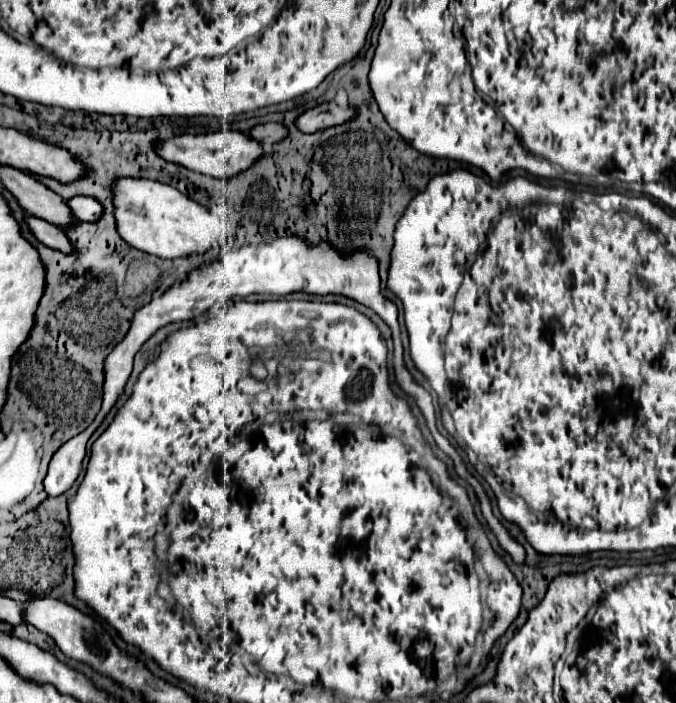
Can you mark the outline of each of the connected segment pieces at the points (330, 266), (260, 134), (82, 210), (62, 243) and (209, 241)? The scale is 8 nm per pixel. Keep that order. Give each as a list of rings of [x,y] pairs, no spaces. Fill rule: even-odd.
[[[280,238],[272,244],[264,244],[264,246],[242,246],[238,250],[226,250],[222,252],[220,260],[214,264],[208,264],[200,270],[194,270],[192,278],[188,278],[188,282],[184,282],[184,286],[176,286],[176,290],[168,290],[168,294],[164,294],[164,298],[156,298],[156,302],[150,302],[148,306],[140,308],[136,312],[136,318],[132,320],[132,330],[126,334],[126,338],[120,342],[120,346],[116,346],[112,350],[112,354],[106,358],[104,362],[104,372],[106,372],[106,380],[104,380],[104,402],[102,402],[102,410],[96,416],[96,420],[92,422],[92,426],[88,430],[84,430],[84,434],[78,434],[76,438],[72,438],[70,442],[66,442],[52,458],[48,474],[44,478],[44,488],[48,492],[48,496],[60,496],[64,494],[78,478],[80,470],[82,470],[82,460],[86,456],[86,442],[90,440],[90,436],[98,430],[98,426],[102,424],[102,420],[106,418],[106,414],[112,410],[112,406],[118,402],[118,398],[124,392],[124,386],[132,374],[132,360],[134,354],[142,348],[142,344],[162,326],[172,324],[172,322],[186,322],[192,320],[192,316],[202,316],[206,310],[210,310],[210,306],[214,302],[226,302],[232,298],[246,298],[250,294],[270,294],[270,296],[288,296],[294,292],[306,292],[306,294],[318,294],[318,296],[326,296],[326,294],[342,294],[346,298],[352,298],[364,306],[368,306],[370,310],[374,310],[390,328],[392,332],[392,340],[394,340],[394,358],[392,358],[392,371],[394,383],[408,396],[415,397],[415,403],[424,420],[426,426],[438,446],[438,450],[442,450],[454,464],[454,472],[466,480],[472,490],[476,492],[476,498],[480,502],[482,514],[492,530],[492,534],[496,536],[500,548],[512,556],[512,560],[516,564],[524,562],[524,548],[512,540],[512,536],[508,534],[508,530],[498,522],[498,518],[494,518],[492,508],[490,508],[490,500],[484,494],[478,478],[474,474],[468,472],[468,468],[464,466],[464,462],[460,460],[458,452],[454,450],[454,446],[438,432],[436,428],[436,415],[433,405],[432,395],[419,383],[415,383],[413,376],[406,370],[404,360],[402,360],[402,342],[400,342],[400,328],[398,328],[398,310],[396,306],[386,300],[380,294],[380,276],[378,276],[378,266],[374,258],[368,258],[368,254],[356,254],[356,258],[340,258],[340,254],[332,254],[332,250],[320,250],[316,246],[312,246],[310,242],[304,242],[302,238]]]
[[[270,122],[270,124],[262,124],[262,126],[256,126],[250,136],[256,136],[258,142],[262,142],[262,146],[268,150],[272,144],[284,140],[288,136],[288,128],[284,124],[276,124],[276,122]]]
[[[88,196],[70,198],[68,206],[72,206],[72,212],[76,214],[76,218],[80,218],[80,222],[98,222],[100,216],[104,214],[102,204],[96,202],[96,198],[88,198]]]
[[[26,216],[26,222],[28,222],[30,230],[34,232],[34,236],[42,244],[46,244],[46,246],[50,246],[54,250],[60,250],[64,254],[74,254],[76,252],[74,244],[68,240],[68,236],[66,236],[64,230],[60,230],[60,228],[52,226],[52,224],[44,222],[44,220],[40,220],[40,218],[32,218],[32,216]]]
[[[122,178],[114,186],[116,194],[116,224],[118,234],[134,248],[174,260],[190,254],[204,254],[214,246],[222,246],[224,230],[220,220],[202,204],[190,200],[172,186],[152,182],[152,180],[134,180]]]

